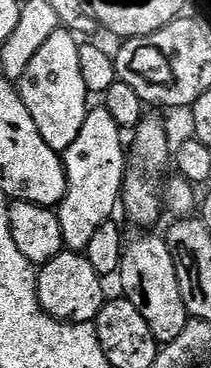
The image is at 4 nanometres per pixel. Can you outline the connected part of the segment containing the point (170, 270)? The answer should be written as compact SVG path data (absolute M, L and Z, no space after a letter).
M147 232L144 238L135 238L126 243L123 248L123 259L119 265L119 273L117 281L121 289L122 297L129 300L129 304L133 304L133 308L137 308L137 312L141 312L141 317L145 319L145 324L149 324L149 332L153 332L153 336L161 344L166 344L177 340L177 336L181 336L181 332L185 332L185 324L189 320L187 309L185 308L185 300L181 300L181 288L177 285L177 268L173 268L173 256L169 256L169 248L167 247L166 237L159 236L154 238Z

